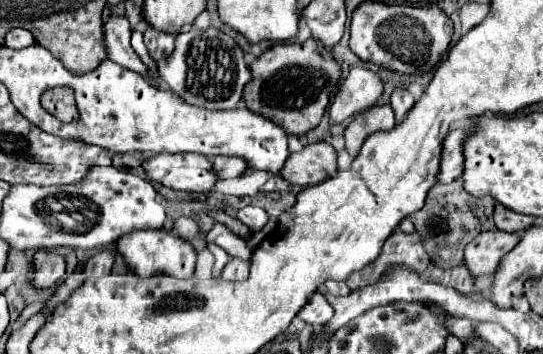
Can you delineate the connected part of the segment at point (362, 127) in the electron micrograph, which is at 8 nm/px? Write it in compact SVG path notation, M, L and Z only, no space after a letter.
M383 104L383 106L373 106L365 112L361 112L345 130L345 148L351 156L357 156L357 152L361 150L365 138L373 132L387 132L395 126L395 114L391 104Z

